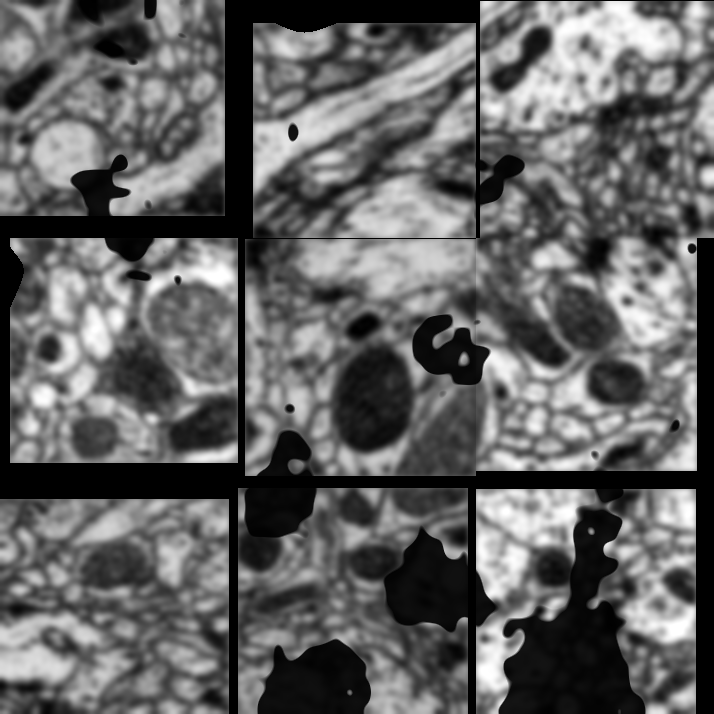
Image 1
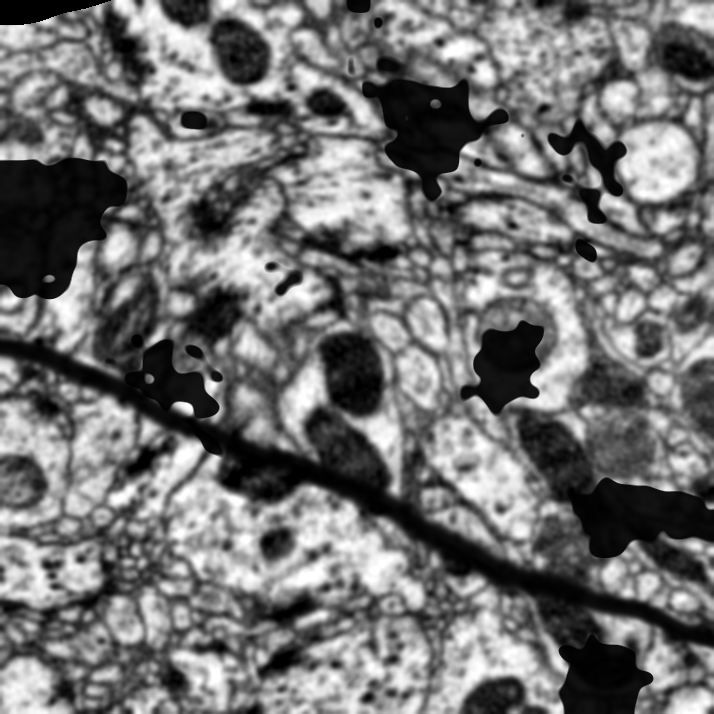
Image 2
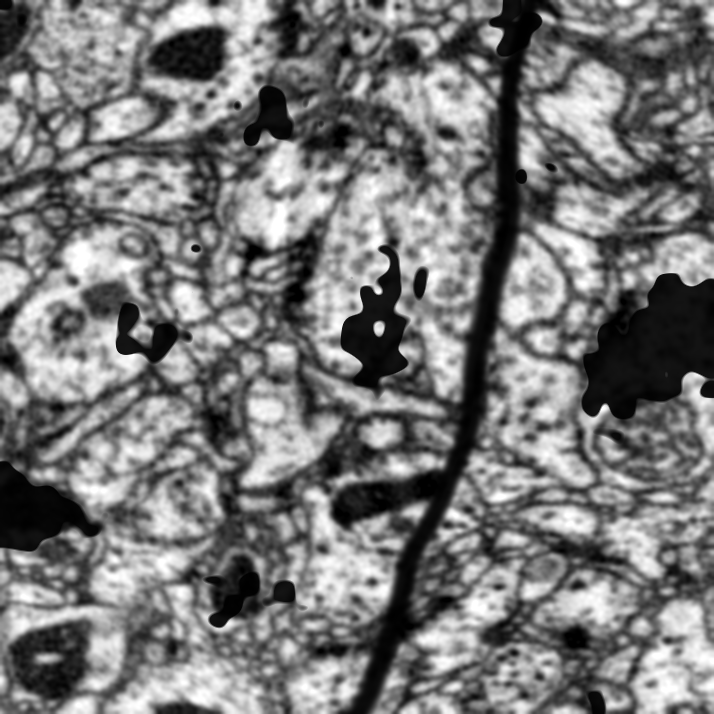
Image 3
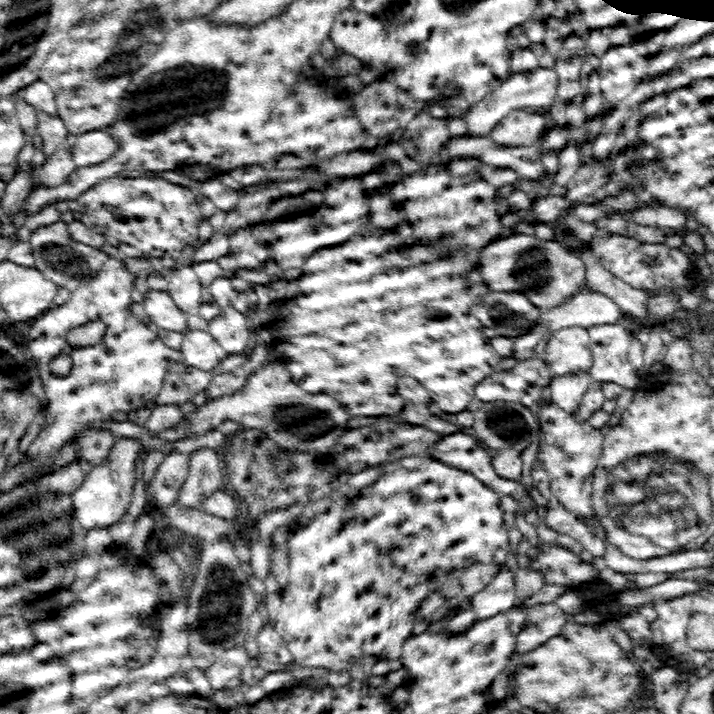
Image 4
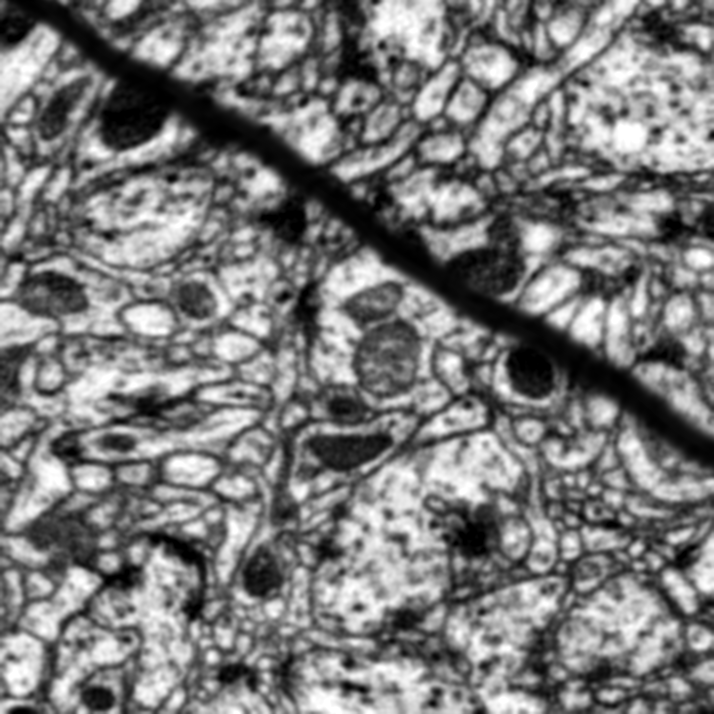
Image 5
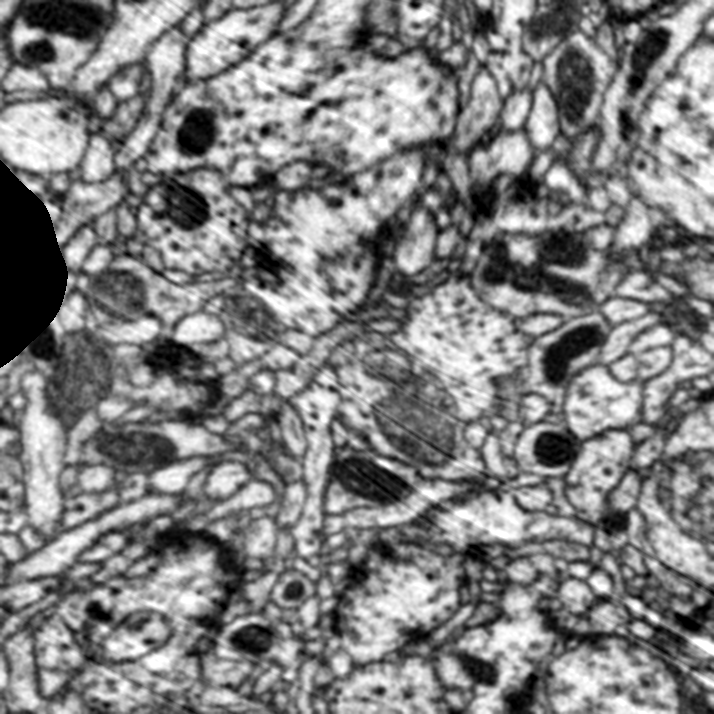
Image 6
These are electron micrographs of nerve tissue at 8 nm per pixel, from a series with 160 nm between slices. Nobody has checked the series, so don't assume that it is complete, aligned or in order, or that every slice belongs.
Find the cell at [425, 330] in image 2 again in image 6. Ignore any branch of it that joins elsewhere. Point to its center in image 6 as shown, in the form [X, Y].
[205, 327]

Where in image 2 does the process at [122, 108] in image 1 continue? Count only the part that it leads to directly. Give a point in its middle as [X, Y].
[618, 98]

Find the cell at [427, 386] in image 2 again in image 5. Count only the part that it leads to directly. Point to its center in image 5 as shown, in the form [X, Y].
[230, 346]

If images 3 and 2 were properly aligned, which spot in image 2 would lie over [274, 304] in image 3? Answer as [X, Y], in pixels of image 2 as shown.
[362, 294]

